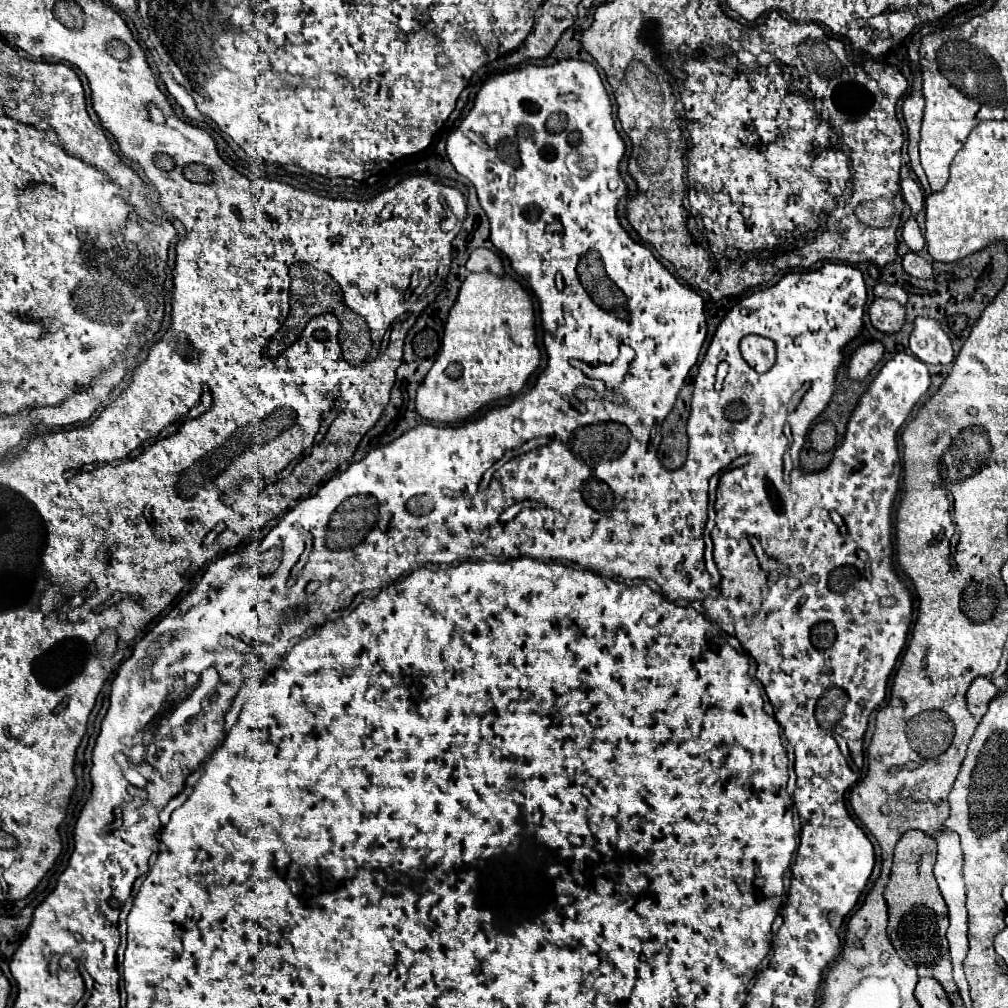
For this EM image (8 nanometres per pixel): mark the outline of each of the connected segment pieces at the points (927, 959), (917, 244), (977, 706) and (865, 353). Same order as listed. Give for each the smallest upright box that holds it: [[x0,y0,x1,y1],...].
[[884,830,948,968],[902,218,924,252],[966,676,998,718],[846,340,884,382]]

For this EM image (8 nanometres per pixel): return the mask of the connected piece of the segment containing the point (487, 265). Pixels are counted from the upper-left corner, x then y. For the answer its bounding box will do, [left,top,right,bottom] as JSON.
[466,248,504,276]

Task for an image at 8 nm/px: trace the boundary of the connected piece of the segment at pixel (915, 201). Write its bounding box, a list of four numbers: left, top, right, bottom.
[900,178,925,213]

